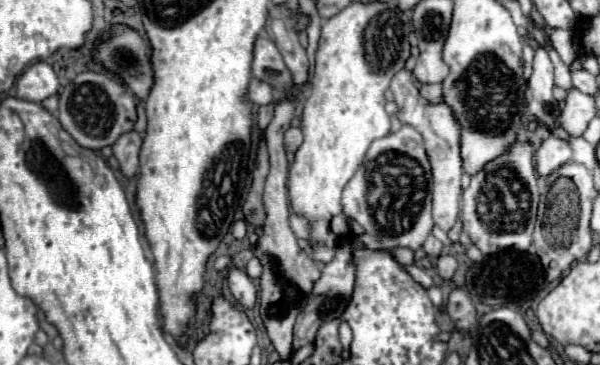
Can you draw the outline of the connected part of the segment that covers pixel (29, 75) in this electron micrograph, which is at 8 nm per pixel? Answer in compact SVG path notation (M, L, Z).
M37 62L29 66L17 80L17 98L29 102L43 102L45 98L57 94L59 78L47 62Z

